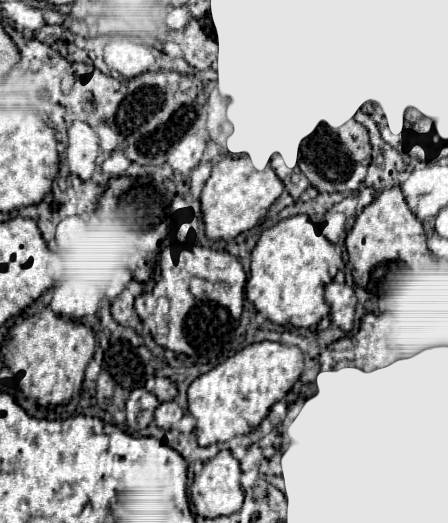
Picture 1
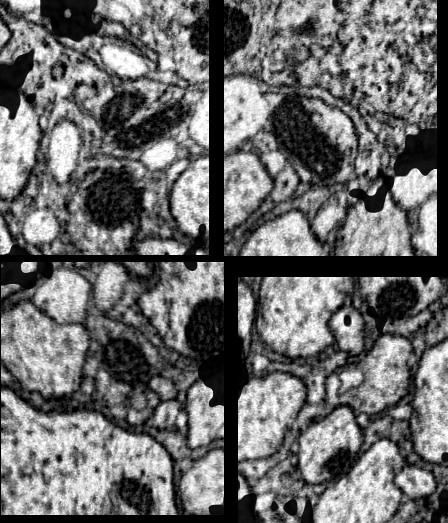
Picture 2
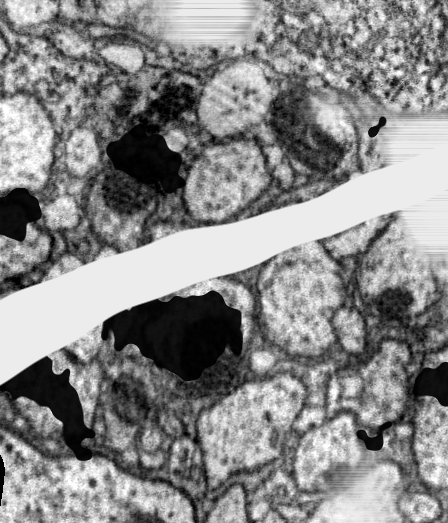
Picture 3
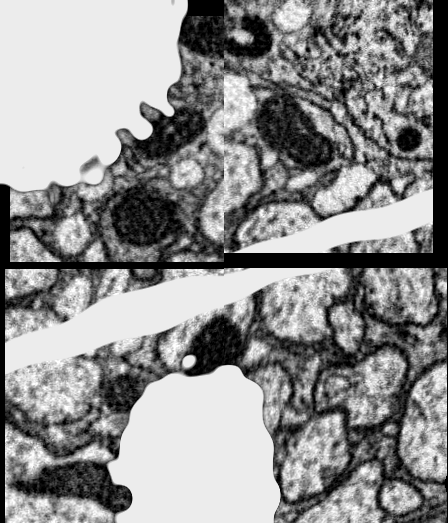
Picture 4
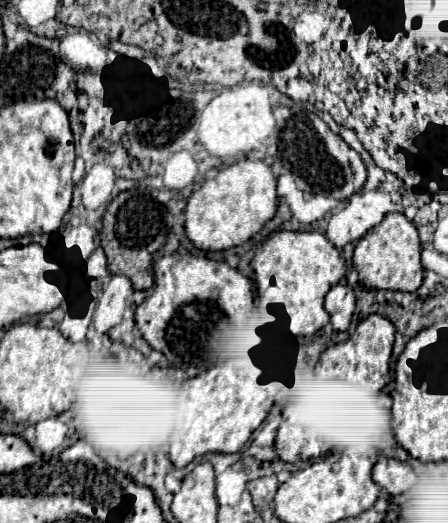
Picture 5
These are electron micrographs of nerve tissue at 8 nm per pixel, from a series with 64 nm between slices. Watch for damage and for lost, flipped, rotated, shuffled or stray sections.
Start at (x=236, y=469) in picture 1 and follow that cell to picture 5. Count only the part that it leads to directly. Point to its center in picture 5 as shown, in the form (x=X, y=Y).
(x=194, y=506)

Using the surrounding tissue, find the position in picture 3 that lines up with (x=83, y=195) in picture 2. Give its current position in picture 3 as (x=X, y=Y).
(x=102, y=181)

